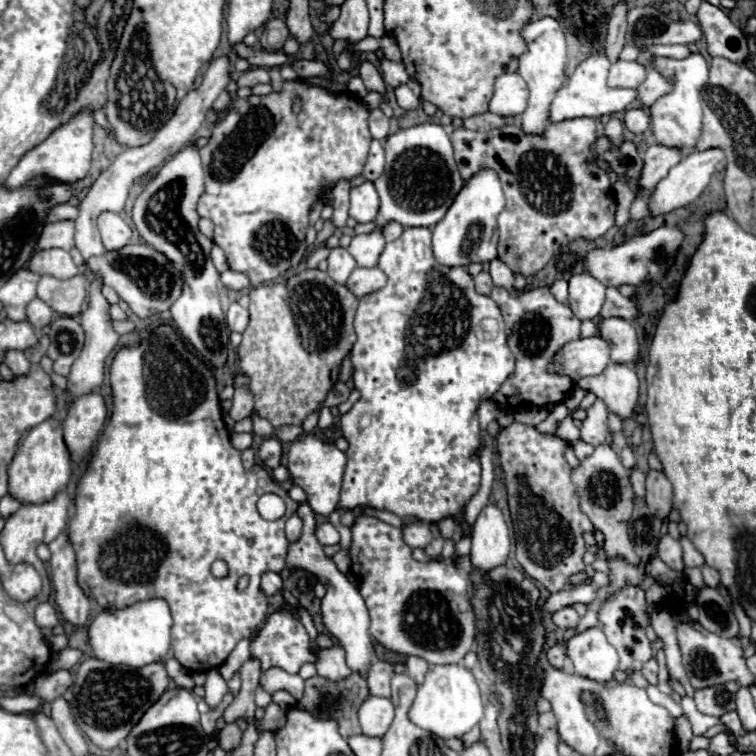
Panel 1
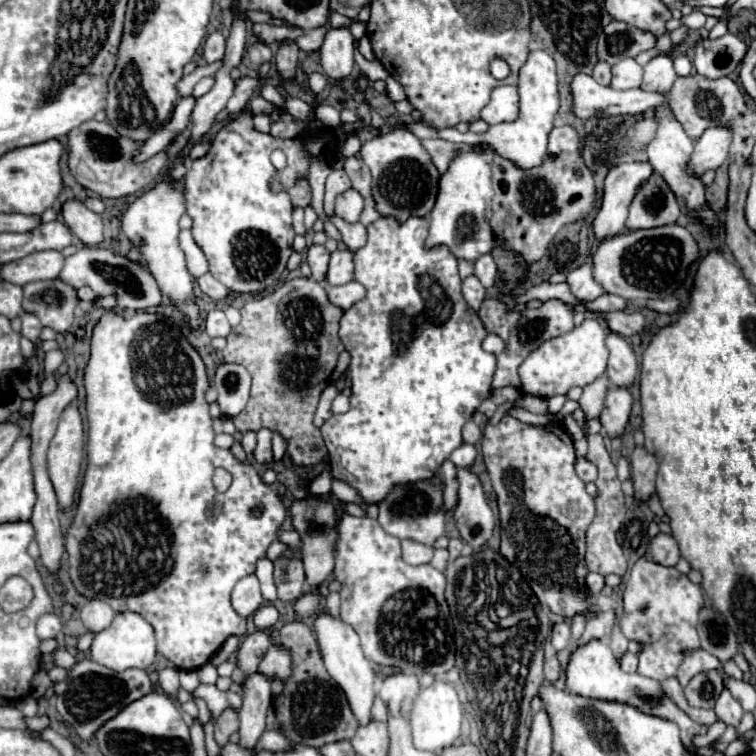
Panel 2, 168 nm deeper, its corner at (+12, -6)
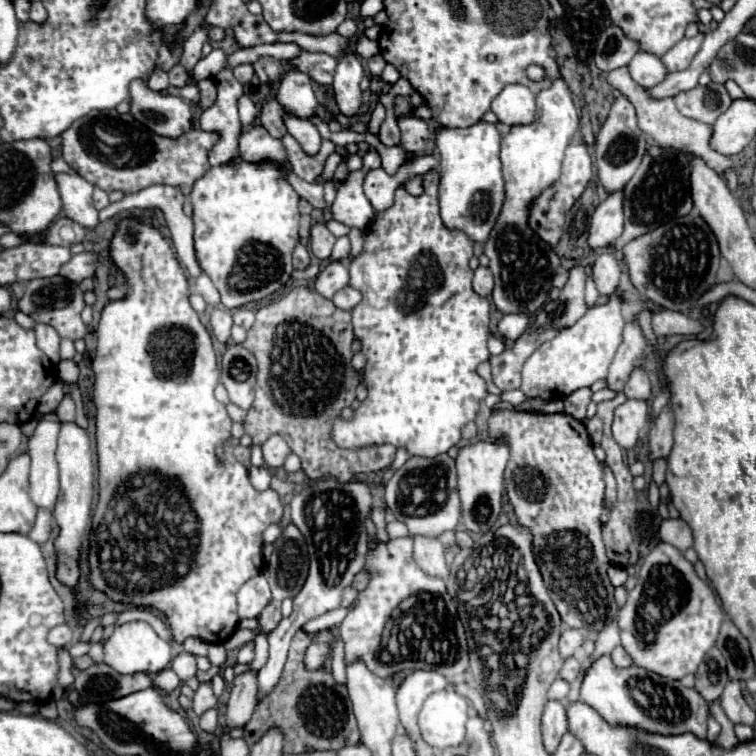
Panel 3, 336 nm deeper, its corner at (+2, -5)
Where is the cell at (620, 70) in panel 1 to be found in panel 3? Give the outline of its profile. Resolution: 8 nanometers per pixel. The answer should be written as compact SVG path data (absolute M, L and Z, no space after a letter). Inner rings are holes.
M638 52L630 60L628 70L630 70L632 80L644 88L656 86L658 82L662 82L662 78L666 78L666 68L662 66L660 58L648 52Z

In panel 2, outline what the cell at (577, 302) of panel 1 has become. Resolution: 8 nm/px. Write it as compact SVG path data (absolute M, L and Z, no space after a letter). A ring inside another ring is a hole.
M584 263L576 271L568 273L568 283L572 287L572 293L578 299L596 299L604 293L600 283L596 283L596 279L592 277L592 265L590 263Z

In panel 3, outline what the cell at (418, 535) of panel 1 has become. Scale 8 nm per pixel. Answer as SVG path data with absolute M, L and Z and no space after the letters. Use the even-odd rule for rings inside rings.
M416 536L414 538L414 560L426 574L434 574L440 578L448 578L448 568L444 562L444 546L440 540L430 540Z

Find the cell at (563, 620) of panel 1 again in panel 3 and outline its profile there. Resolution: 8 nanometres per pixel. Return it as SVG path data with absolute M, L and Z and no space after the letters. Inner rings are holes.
M566 628L560 636L560 654L562 658L568 658L576 652L576 648L582 644L582 632L574 630L574 628Z

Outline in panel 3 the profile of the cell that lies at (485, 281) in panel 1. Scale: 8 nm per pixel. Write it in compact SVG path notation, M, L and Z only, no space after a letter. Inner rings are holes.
M480 266L480 268L474 272L472 286L474 286L474 292L476 292L476 294L492 294L494 278L492 278L490 270L484 268L484 266Z

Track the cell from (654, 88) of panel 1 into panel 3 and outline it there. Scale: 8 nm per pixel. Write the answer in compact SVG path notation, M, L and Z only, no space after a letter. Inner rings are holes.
M698 32L694 38L682 38L672 50L668 50L660 60L664 62L668 72L680 72L688 68L694 54L700 50L700 44L704 40L704 32Z

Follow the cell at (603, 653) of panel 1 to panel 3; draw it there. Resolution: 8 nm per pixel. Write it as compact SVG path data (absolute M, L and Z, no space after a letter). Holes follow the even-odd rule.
M600 656L586 672L580 700L594 706L602 718L610 724L638 726L642 730L650 730L654 734L682 734L692 732L698 738L706 738L706 700L678 680L662 678L654 672L648 672L640 666L634 668L616 668L610 656Z

